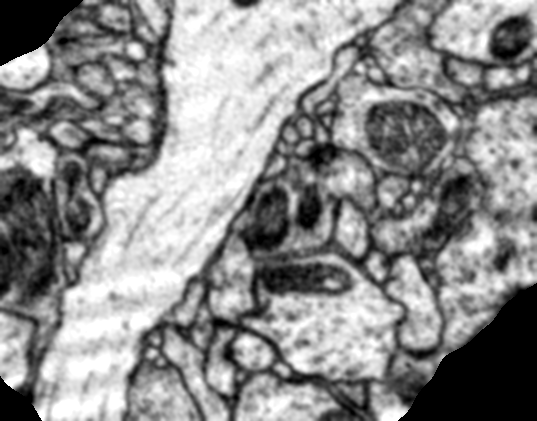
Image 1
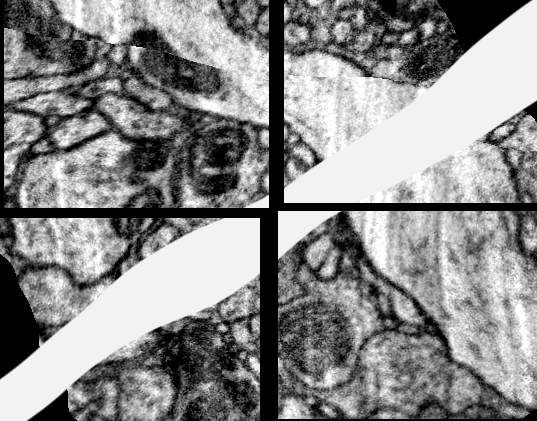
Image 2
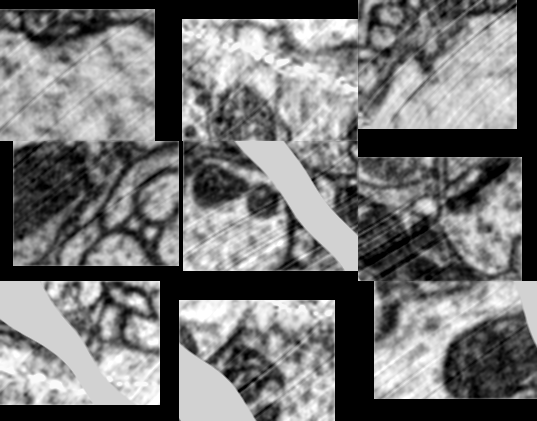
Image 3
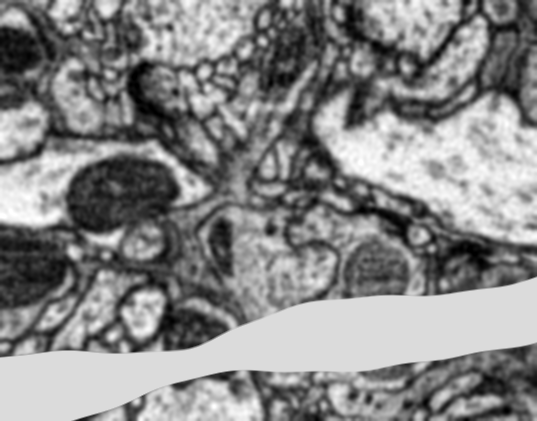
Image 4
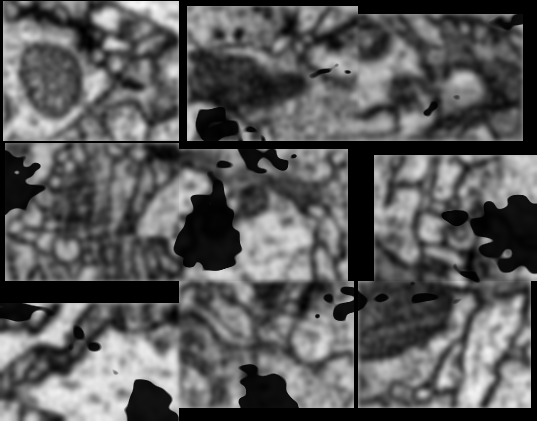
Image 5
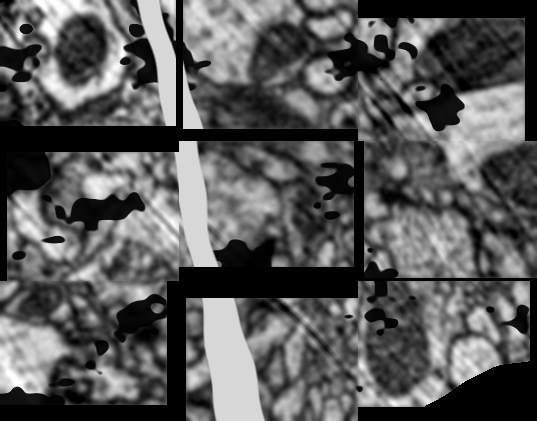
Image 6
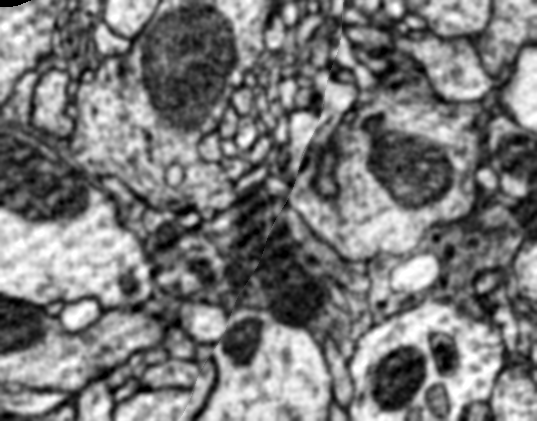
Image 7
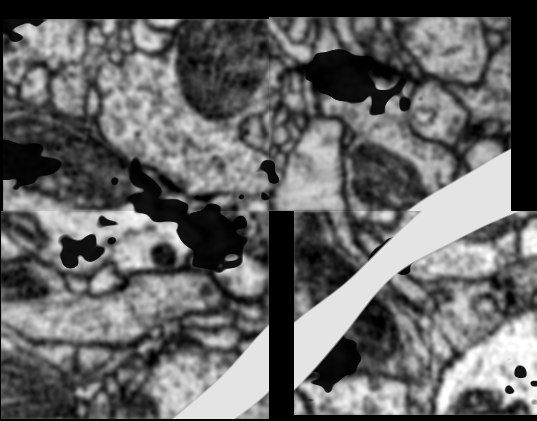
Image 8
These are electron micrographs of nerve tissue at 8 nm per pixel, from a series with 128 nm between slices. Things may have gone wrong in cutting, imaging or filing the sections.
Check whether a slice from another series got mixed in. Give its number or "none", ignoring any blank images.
none

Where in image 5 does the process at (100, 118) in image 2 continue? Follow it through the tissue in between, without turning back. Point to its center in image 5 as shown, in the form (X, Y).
(187, 188)

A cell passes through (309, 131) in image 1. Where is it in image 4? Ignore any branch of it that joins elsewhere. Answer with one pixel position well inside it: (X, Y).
(275, 191)

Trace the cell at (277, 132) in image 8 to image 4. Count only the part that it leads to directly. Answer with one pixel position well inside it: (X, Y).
(267, 172)

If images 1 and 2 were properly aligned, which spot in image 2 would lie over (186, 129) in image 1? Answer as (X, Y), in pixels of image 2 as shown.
(288, 56)

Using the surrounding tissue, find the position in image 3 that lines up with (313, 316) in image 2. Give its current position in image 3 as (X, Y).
(227, 127)

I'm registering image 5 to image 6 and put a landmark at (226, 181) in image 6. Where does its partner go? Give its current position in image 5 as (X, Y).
(314, 358)

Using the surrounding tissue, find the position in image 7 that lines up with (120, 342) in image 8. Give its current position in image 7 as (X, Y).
(86, 376)

